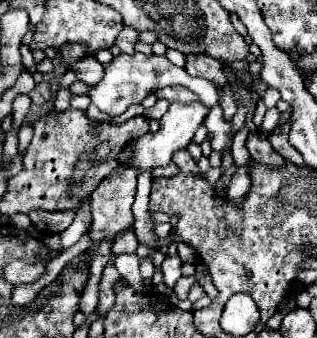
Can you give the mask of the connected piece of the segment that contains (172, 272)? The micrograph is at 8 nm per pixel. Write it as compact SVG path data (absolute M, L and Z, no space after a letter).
M175 255L175 257L167 257L161 265L161 271L163 271L163 277L165 277L165 285L167 287L175 287L177 279L183 275L181 273L181 259Z

